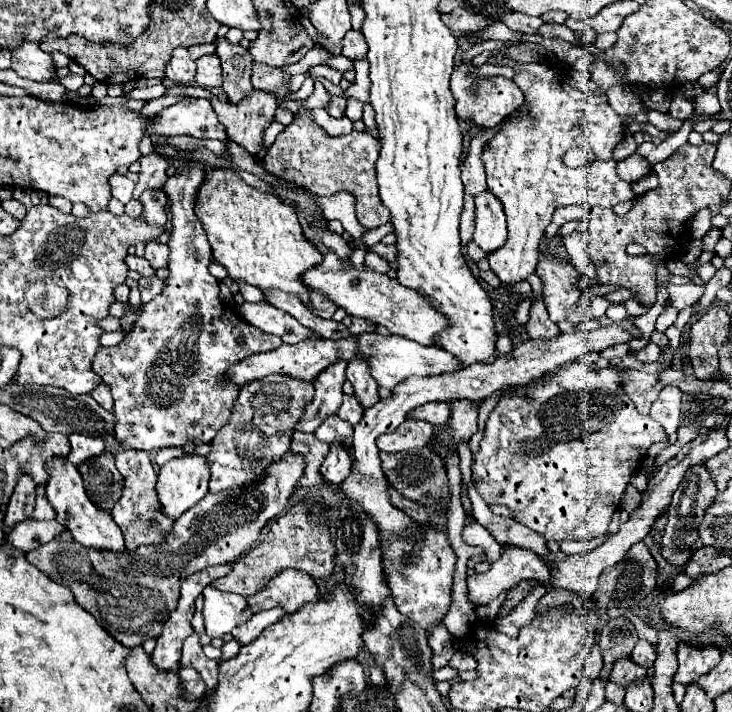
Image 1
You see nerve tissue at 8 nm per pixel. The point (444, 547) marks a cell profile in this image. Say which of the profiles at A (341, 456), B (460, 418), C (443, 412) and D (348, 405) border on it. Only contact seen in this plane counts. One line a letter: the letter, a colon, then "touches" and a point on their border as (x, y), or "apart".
A: touches (348, 473)
B: touches (463, 398)
C: touches (425, 404)
D: touches (360, 419)

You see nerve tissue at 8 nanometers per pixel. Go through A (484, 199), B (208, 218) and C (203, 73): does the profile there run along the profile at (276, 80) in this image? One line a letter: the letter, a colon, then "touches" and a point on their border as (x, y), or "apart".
A: apart
B: apart
C: apart

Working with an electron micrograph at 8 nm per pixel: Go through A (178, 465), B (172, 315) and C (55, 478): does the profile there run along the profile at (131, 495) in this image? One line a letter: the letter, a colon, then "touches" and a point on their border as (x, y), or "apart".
A: touches (160, 501)
B: touches (128, 447)
C: touches (120, 529)

